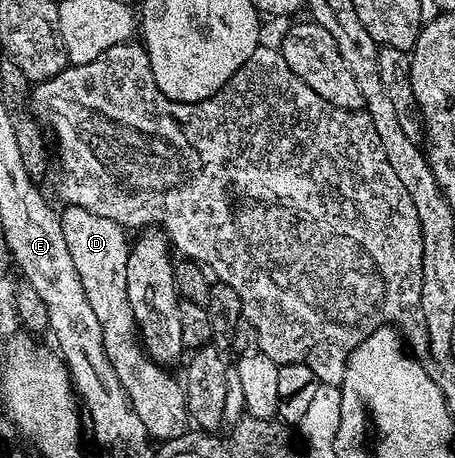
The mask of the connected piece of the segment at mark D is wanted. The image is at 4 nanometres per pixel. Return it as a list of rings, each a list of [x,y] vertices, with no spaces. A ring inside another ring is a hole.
[[[65,206],[59,212],[62,233],[66,233],[66,245],[70,245],[70,257],[74,257],[74,269],[78,269],[78,277],[82,281],[82,289],[86,289],[86,297],[90,301],[90,309],[98,317],[98,325],[102,325],[102,345],[110,365],[114,365],[114,373],[118,373],[118,381],[122,381],[122,389],[126,389],[126,397],[146,425],[149,436],[156,441],[176,438],[189,430],[188,406],[184,396],[181,380],[171,375],[171,370],[150,358],[147,350],[142,348],[140,336],[136,329],[134,313],[130,309],[128,290],[126,289],[126,261],[130,250],[130,239],[127,239],[125,228],[120,227],[110,217],[98,217],[98,213],[90,213],[85,207]]]

